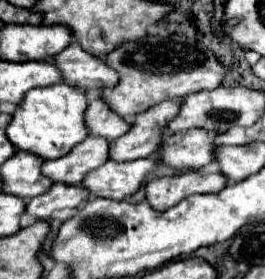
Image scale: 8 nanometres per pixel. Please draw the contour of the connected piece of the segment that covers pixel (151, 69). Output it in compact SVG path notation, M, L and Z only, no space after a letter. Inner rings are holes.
M152 34L138 42L126 42L106 56L106 64L118 70L120 82L116 88L100 90L100 94L110 108L128 122L158 102L178 96L186 98L198 90L214 90L222 86L228 72L228 66L224 66L206 46L200 42L192 44L192 40L180 34L170 34L168 38Z

